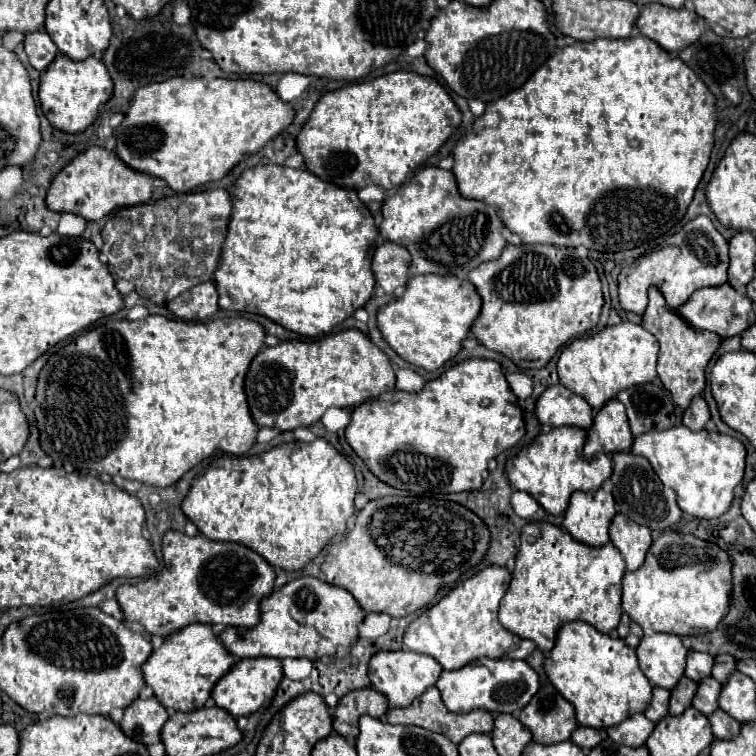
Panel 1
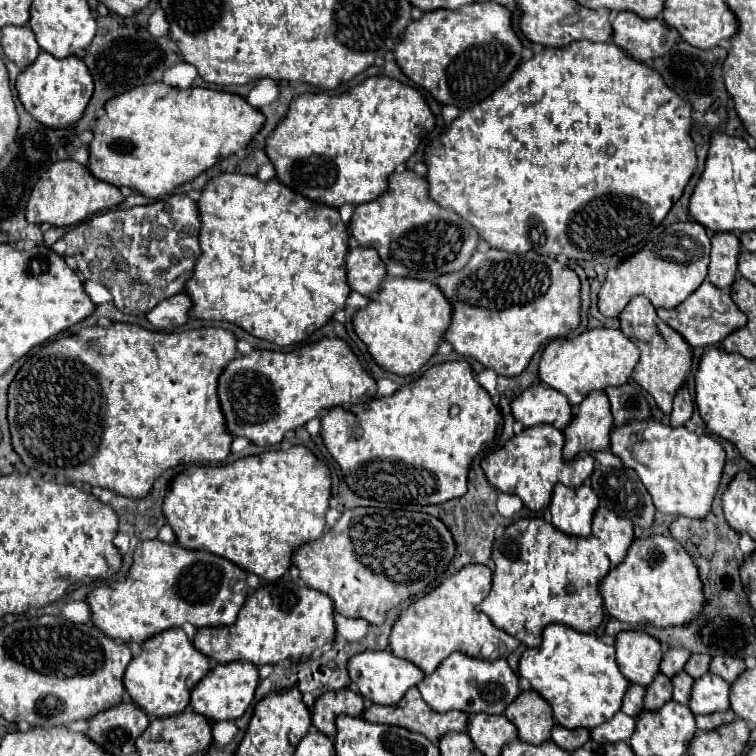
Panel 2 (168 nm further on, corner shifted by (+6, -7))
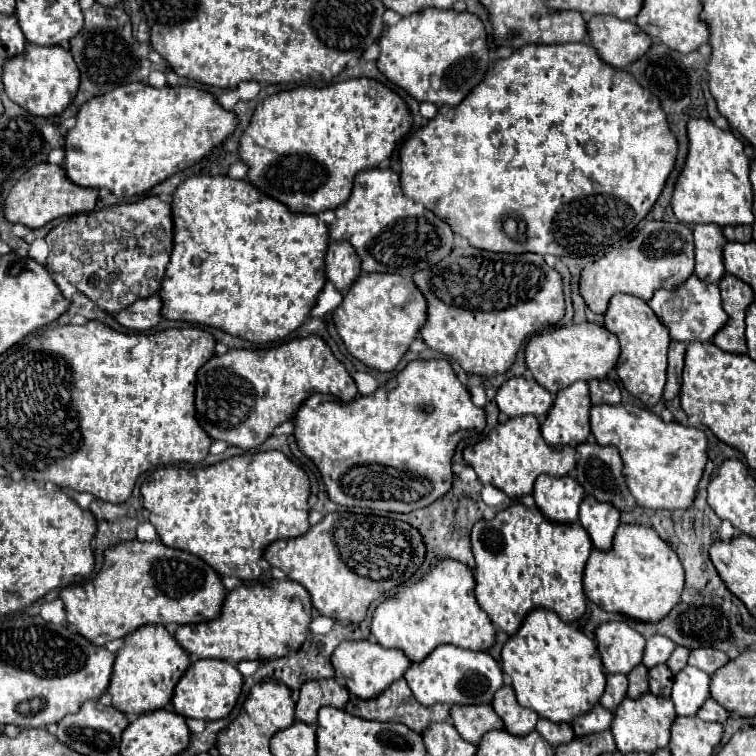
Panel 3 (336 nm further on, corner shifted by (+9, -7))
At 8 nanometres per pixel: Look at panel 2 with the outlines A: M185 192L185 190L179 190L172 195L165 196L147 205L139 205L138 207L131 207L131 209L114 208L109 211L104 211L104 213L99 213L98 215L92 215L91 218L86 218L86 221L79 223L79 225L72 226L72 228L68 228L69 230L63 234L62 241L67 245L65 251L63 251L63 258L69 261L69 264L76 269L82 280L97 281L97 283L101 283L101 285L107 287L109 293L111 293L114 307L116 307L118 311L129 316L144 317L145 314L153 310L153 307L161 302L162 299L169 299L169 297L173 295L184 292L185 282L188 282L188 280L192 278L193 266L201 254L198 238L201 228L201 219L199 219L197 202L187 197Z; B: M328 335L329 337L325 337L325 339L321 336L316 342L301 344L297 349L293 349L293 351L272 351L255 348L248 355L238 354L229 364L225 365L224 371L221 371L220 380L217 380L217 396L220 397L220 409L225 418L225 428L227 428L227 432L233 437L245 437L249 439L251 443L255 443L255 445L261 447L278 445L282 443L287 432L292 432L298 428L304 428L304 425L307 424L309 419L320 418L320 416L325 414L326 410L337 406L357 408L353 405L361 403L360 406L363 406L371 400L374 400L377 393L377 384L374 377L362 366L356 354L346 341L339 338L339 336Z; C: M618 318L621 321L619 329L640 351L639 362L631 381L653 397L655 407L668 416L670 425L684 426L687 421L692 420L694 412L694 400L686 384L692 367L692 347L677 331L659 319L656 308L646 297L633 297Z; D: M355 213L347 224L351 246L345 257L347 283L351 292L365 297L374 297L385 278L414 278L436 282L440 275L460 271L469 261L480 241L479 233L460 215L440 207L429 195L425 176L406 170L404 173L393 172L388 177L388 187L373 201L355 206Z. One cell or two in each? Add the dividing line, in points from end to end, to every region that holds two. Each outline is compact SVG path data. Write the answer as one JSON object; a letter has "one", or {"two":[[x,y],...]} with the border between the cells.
{"A":"one","B":"one","C":{"two":[[685,384],[674,395],[670,413],[667,415]]},"D":{"two":[[353,243],[370,246],[377,253],[380,262],[384,266],[386,277]]}}

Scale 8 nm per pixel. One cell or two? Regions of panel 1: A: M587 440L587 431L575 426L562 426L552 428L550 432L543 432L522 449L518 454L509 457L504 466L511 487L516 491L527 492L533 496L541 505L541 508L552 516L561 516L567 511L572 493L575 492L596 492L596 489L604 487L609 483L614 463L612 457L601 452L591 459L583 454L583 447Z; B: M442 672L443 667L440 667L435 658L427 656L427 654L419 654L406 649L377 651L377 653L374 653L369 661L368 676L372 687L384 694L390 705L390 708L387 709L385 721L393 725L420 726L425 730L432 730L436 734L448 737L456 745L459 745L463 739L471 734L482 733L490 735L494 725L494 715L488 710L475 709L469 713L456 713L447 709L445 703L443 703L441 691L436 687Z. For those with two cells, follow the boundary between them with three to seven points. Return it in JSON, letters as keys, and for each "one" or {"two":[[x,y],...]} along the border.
{"A":"one","B":{"two":[[435,686],[428,687],[406,707],[390,707]]}}

